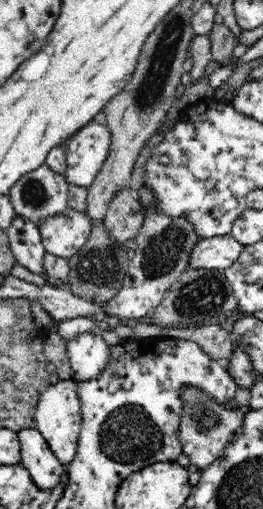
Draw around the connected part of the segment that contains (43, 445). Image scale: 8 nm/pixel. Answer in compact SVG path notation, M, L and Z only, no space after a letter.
M37 429L18 432L20 462L29 471L33 483L43 491L52 491L65 477L66 465L61 464Z

